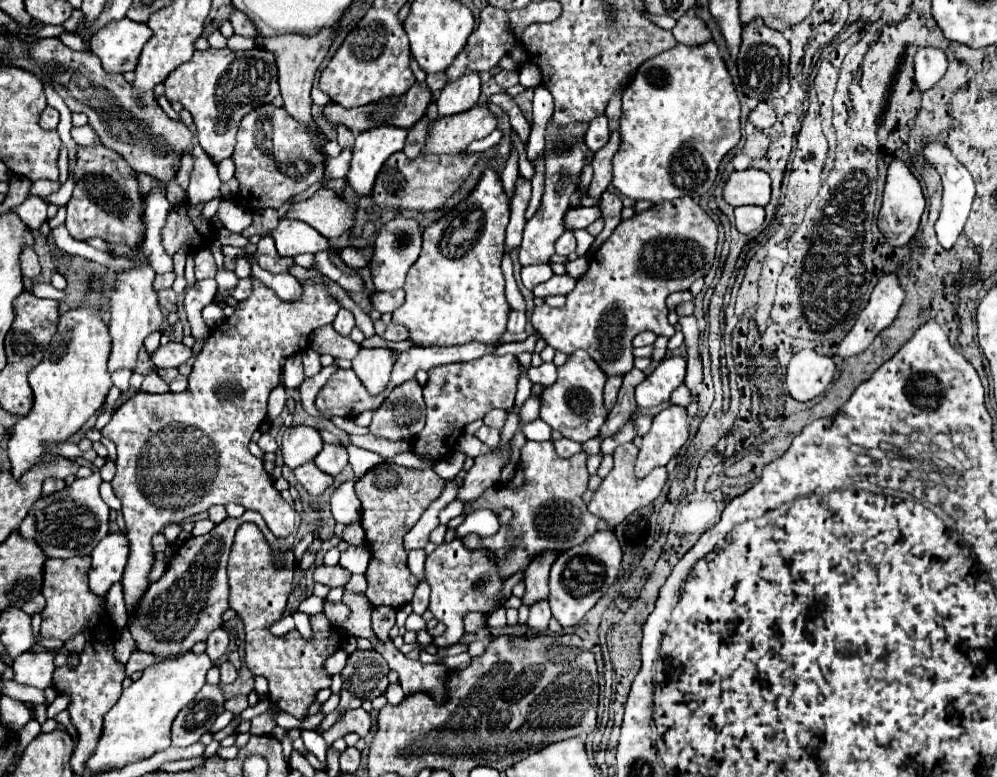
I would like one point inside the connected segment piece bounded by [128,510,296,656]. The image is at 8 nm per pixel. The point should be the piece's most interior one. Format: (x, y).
(186, 604)

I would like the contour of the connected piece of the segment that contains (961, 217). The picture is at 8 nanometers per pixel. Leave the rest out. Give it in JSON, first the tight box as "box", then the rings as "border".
{"box":[922,144,974,248],"border":[[[928,144],[922,152],[926,156],[926,160],[930,164],[936,166],[938,174],[942,176],[942,186],[944,186],[944,194],[942,194],[942,210],[940,210],[940,218],[936,222],[936,236],[940,240],[940,244],[944,248],[952,248],[958,234],[962,232],[964,224],[966,224],[966,218],[970,214],[970,206],[972,206],[972,200],[974,200],[974,180],[970,176],[970,172],[952,156],[952,152],[946,148],[946,146],[940,146],[940,144]]]}

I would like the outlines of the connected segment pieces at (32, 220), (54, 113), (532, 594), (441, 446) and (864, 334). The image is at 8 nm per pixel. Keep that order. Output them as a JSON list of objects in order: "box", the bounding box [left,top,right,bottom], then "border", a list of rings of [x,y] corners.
[{"box":[13,196,48,231],"border":[[[29,196],[20,206],[13,208],[13,211],[32,231],[36,231],[48,220],[47,207],[43,198]]]},{"box":[40,106,60,130],"border":[[[46,106],[44,112],[42,112],[42,116],[40,116],[40,126],[42,126],[44,130],[54,130],[56,124],[58,124],[58,120],[60,120],[58,110],[54,110],[52,106]]]},{"box":[522,552,554,606],"border":[[[544,552],[538,556],[538,560],[534,560],[534,564],[530,564],[530,568],[526,568],[526,594],[522,598],[524,604],[530,606],[542,598],[548,598],[548,572],[554,560],[554,552]]]},{"box":[412,354,520,460],"border":[[[486,354],[470,362],[444,364],[428,370],[428,384],[424,386],[426,426],[414,438],[412,450],[420,456],[438,460],[442,456],[432,456],[432,452],[448,452],[452,444],[458,440],[458,436],[462,434],[466,424],[484,418],[486,412],[494,408],[510,410],[514,404],[518,374],[520,374],[518,360],[512,354],[506,356]]]},{"box":[838,272,906,358],"border":[[[894,272],[880,274],[866,308],[858,314],[852,330],[838,344],[838,354],[842,358],[848,358],[864,352],[872,344],[872,340],[896,320],[904,298],[906,290],[900,286],[898,276]]]}]

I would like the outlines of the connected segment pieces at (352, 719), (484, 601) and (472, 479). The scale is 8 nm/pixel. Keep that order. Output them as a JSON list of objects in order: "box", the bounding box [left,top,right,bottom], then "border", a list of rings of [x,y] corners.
[{"box":[324,708,372,744],"border":[[[362,708],[344,710],[344,712],[340,712],[338,722],[336,722],[330,730],[326,730],[326,732],[324,732],[324,740],[326,740],[328,744],[332,744],[334,740],[344,738],[344,736],[346,736],[346,734],[350,734],[350,732],[356,732],[360,738],[364,738],[364,736],[368,734],[370,726],[372,726],[370,714],[368,714],[368,712],[364,712]]]},{"box":[426,538,504,648],"border":[[[454,538],[452,542],[442,542],[428,558],[426,558],[426,582],[430,584],[430,604],[428,610],[434,614],[434,618],[442,624],[446,624],[446,632],[442,636],[436,638],[436,646],[444,648],[444,646],[452,646],[454,642],[458,642],[458,638],[464,632],[464,616],[468,612],[492,612],[500,606],[502,600],[502,586],[504,580],[502,576],[498,576],[498,568],[494,568],[494,560],[490,560],[490,556],[486,558],[486,552],[470,552],[464,544],[462,538]]]},{"box":[458,446,510,504],"border":[[[510,446],[506,448],[496,448],[494,454],[486,454],[486,456],[478,456],[474,460],[474,466],[466,472],[466,478],[462,482],[462,486],[458,488],[458,500],[468,504],[470,500],[476,500],[486,488],[494,486],[500,478],[502,468],[508,464],[508,452]]]}]

